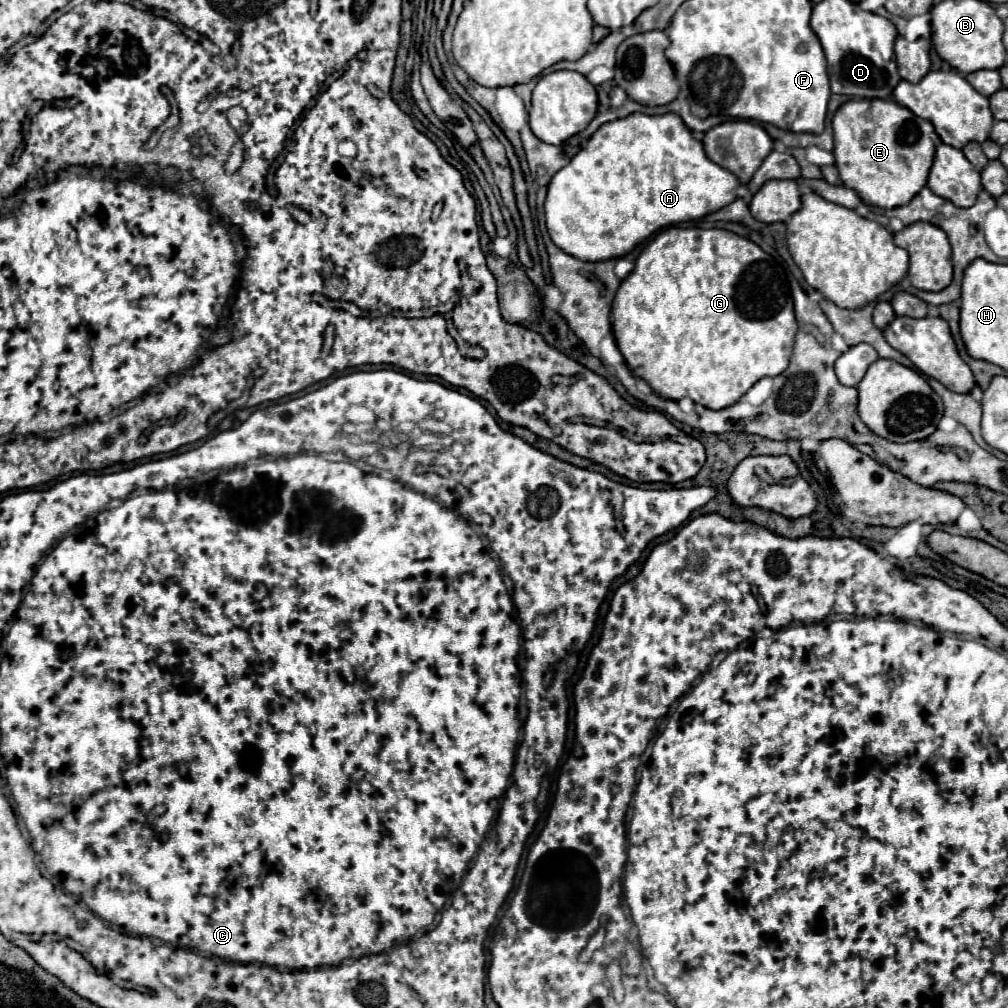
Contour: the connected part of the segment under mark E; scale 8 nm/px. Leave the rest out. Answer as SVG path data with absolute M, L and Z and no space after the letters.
M855 98L839 106L833 116L833 156L839 176L847 188L877 208L909 204L925 186L935 148L941 142L931 122L915 116L893 100Z

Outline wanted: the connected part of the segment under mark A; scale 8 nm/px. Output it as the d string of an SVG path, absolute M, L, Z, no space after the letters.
M629 114L603 124L587 140L587 146L553 176L545 200L547 230L551 240L563 248L563 252L579 260L599 262L621 258L661 228L697 220L729 206L737 198L739 186L741 182L737 176L707 158L703 142L691 136L691 130L679 120L679 116Z

